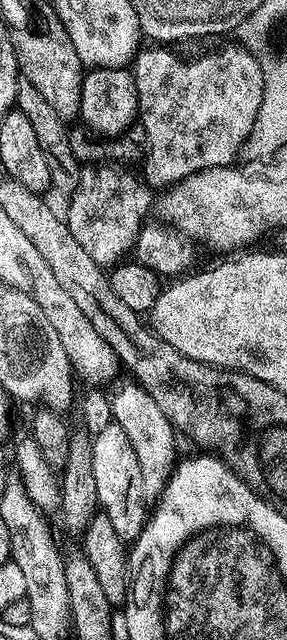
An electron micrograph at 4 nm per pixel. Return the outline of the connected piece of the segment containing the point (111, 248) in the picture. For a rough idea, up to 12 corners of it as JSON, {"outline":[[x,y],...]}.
{"outline":[[85,164],[66,212],[101,267],[129,256],[145,220],[142,181]]}

